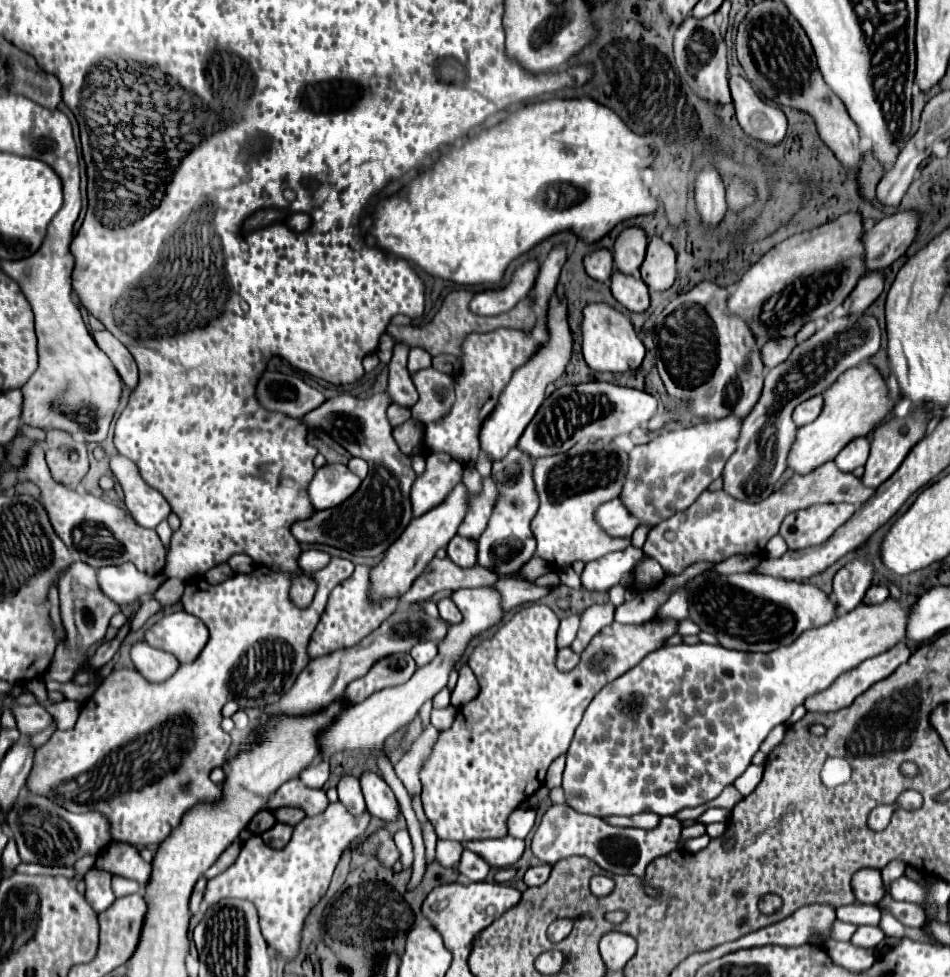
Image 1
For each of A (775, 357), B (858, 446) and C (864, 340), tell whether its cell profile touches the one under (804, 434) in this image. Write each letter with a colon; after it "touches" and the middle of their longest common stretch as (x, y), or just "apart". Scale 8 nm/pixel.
A: apart
B: touches (847, 443)
C: touches (843, 372)

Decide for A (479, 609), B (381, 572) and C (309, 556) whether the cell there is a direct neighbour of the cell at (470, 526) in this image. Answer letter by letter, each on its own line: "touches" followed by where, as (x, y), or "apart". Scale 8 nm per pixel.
A: apart
B: touches (465, 514)
C: apart

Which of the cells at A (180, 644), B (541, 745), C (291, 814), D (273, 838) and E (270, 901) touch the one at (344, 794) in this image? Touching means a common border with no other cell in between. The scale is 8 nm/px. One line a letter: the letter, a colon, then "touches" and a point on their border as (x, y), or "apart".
A: apart
B: apart
C: apart
D: apart
E: touches (348, 811)

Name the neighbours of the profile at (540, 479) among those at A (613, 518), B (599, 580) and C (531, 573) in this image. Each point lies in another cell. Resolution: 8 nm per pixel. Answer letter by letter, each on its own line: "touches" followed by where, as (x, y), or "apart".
A: touches (602, 527)
B: touches (608, 553)
C: touches (545, 561)

